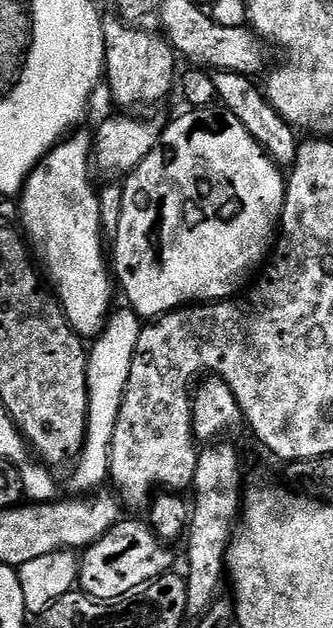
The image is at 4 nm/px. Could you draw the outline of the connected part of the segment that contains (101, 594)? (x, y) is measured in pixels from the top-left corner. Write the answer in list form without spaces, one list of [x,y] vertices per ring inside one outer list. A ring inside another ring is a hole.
[[[119,520],[117,525],[111,527],[108,533],[104,534],[96,543],[89,545],[81,554],[78,561],[77,584],[80,586],[81,592],[96,601],[120,601],[132,593],[145,589],[150,582],[158,580],[159,577],[175,568],[174,553],[170,549],[173,548],[167,542],[161,541],[145,520]]]

